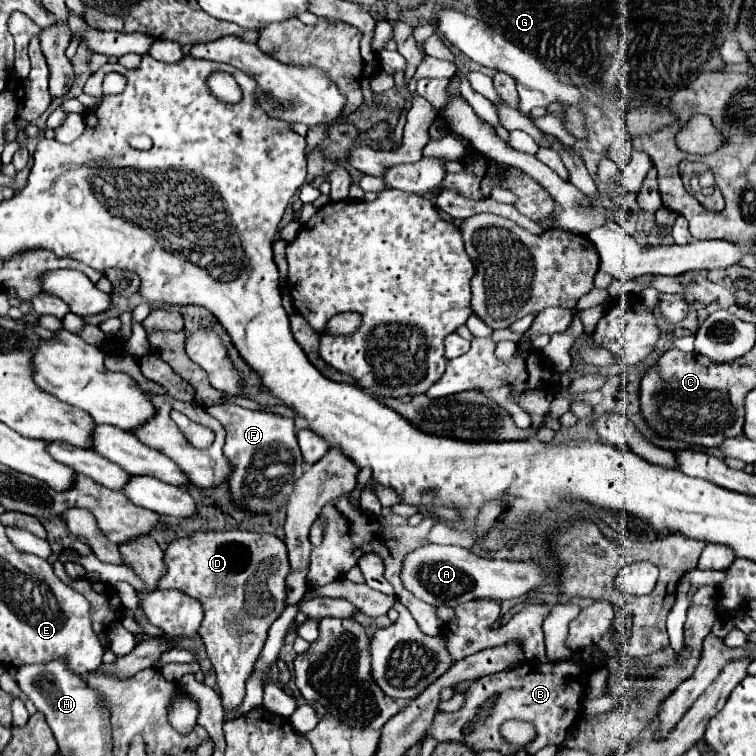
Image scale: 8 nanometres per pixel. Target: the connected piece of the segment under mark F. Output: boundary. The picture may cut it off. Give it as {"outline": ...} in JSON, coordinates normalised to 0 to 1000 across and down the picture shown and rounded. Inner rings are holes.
{"outline":[[[291,533],[291,536],[280,536],[272,541],[283,554],[288,554],[296,567],[299,567],[299,589],[296,589],[296,599],[304,607],[304,612],[310,615],[310,628],[304,631],[304,649],[307,649],[307,660],[315,671],[328,673],[333,679],[362,679],[368,676],[373,668],[378,668],[386,647],[389,647],[389,636],[399,628],[399,599],[392,583],[392,565],[389,565],[389,554],[381,552],[370,552],[365,546],[352,546],[352,544],[331,544],[307,533]]]}

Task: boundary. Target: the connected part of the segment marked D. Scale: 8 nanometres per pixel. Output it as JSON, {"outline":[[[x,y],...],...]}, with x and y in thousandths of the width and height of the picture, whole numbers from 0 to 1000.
{"outline":[[[278,702],[233,713],[217,731],[222,758],[212,779],[235,779],[259,790],[270,803],[262,840],[272,851],[275,869],[286,885],[299,940],[312,938],[323,925],[325,898],[349,856],[357,827],[378,806],[381,731],[373,713],[331,702]]]}

